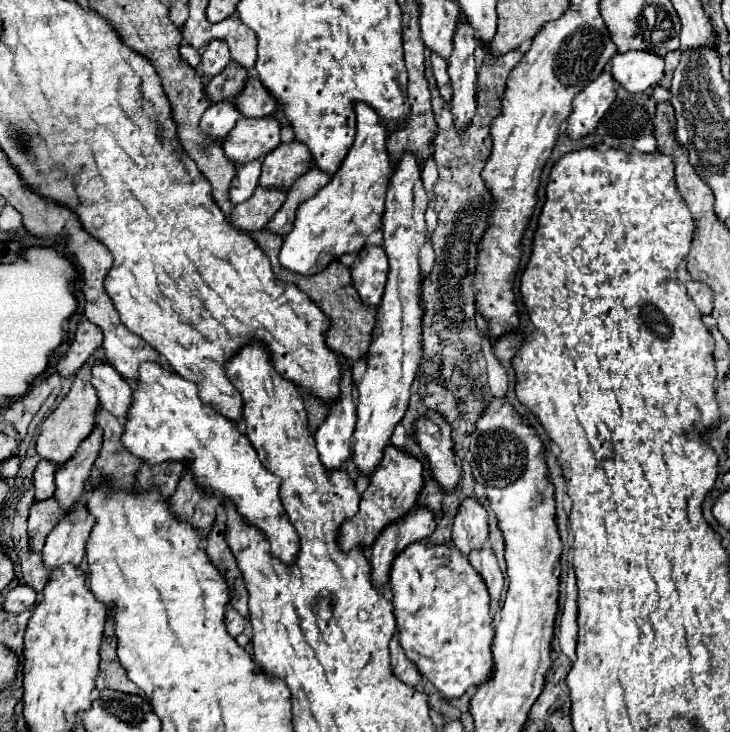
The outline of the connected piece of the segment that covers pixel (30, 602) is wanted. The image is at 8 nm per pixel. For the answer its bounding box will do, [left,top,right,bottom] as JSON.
[3,584,37,614]

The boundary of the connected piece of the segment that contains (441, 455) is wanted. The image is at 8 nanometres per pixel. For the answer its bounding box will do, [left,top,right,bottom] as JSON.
[415,412,461,492]

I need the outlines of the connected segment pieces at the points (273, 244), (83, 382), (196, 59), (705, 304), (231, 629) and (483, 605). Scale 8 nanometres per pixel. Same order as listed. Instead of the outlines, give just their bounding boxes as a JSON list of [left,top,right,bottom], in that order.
[[251,232,377,360],[37,352,103,464],[179,44,201,68],[685,280,713,314],[225,608,245,636],[391,544,495,700]]

